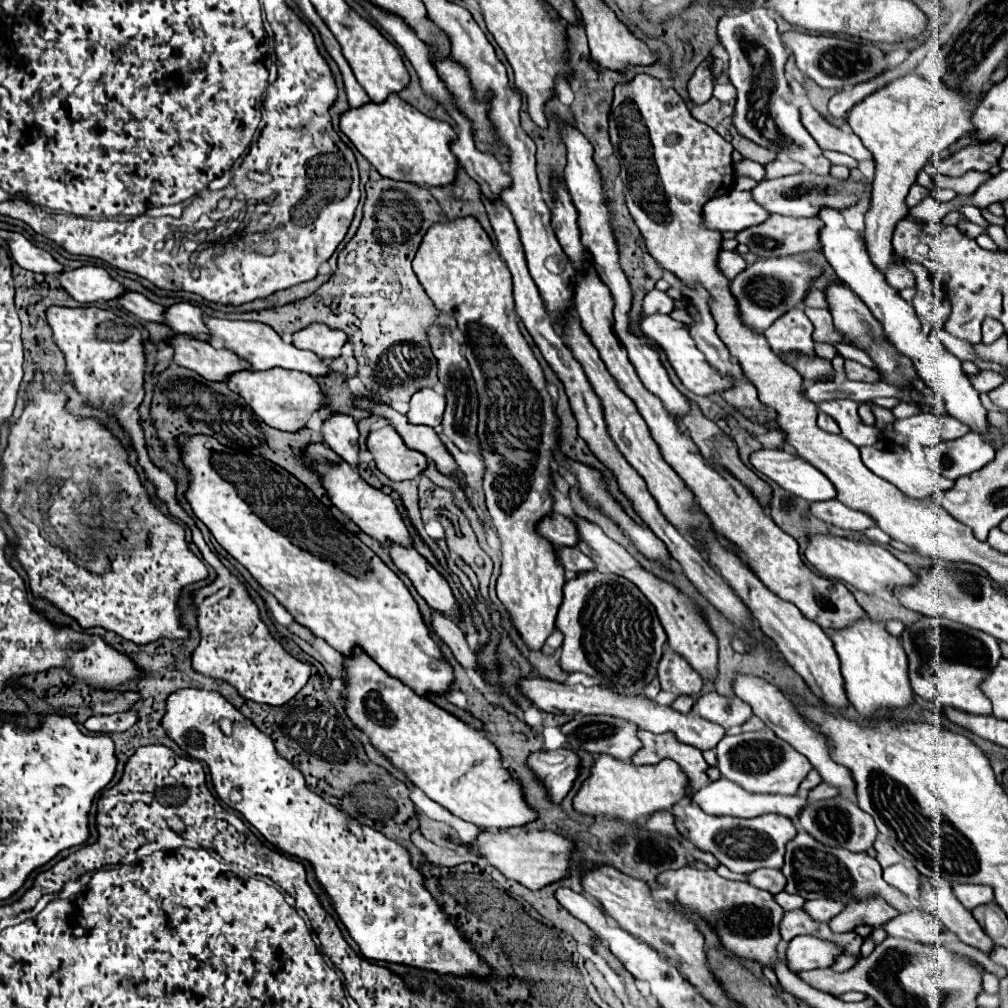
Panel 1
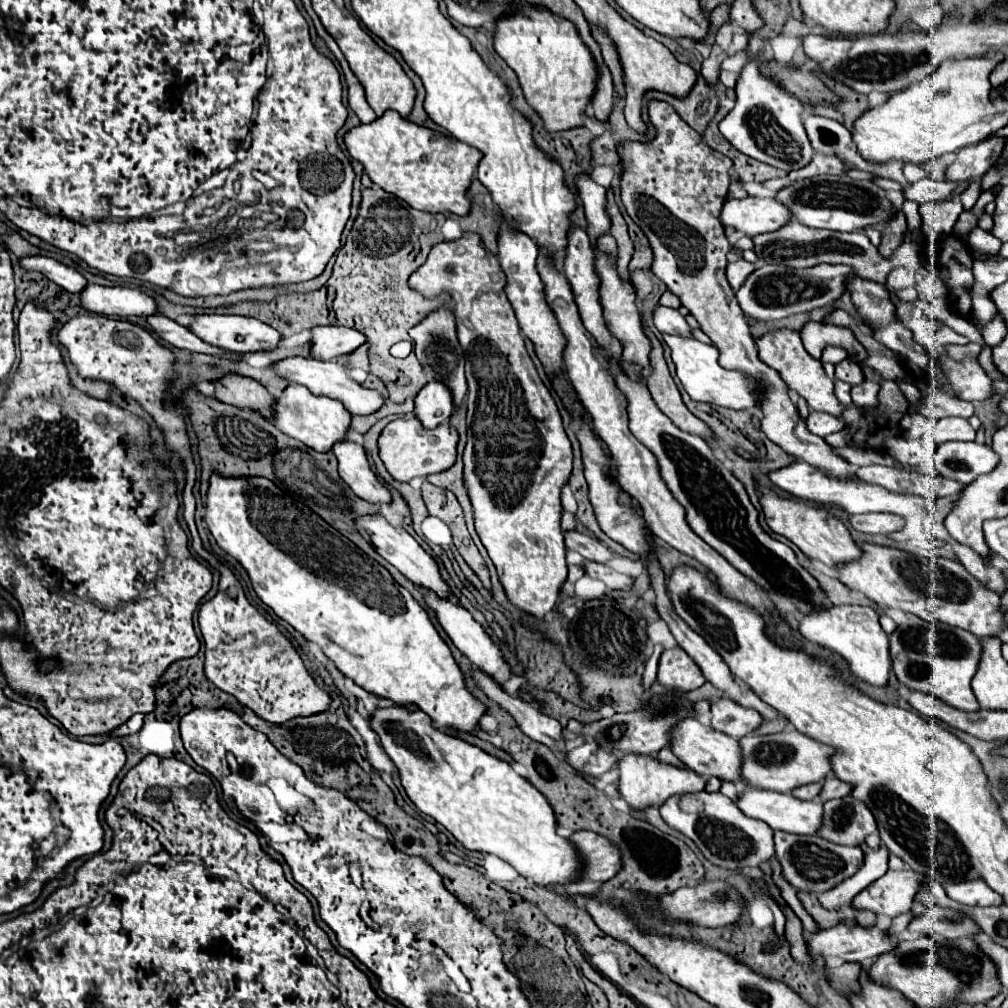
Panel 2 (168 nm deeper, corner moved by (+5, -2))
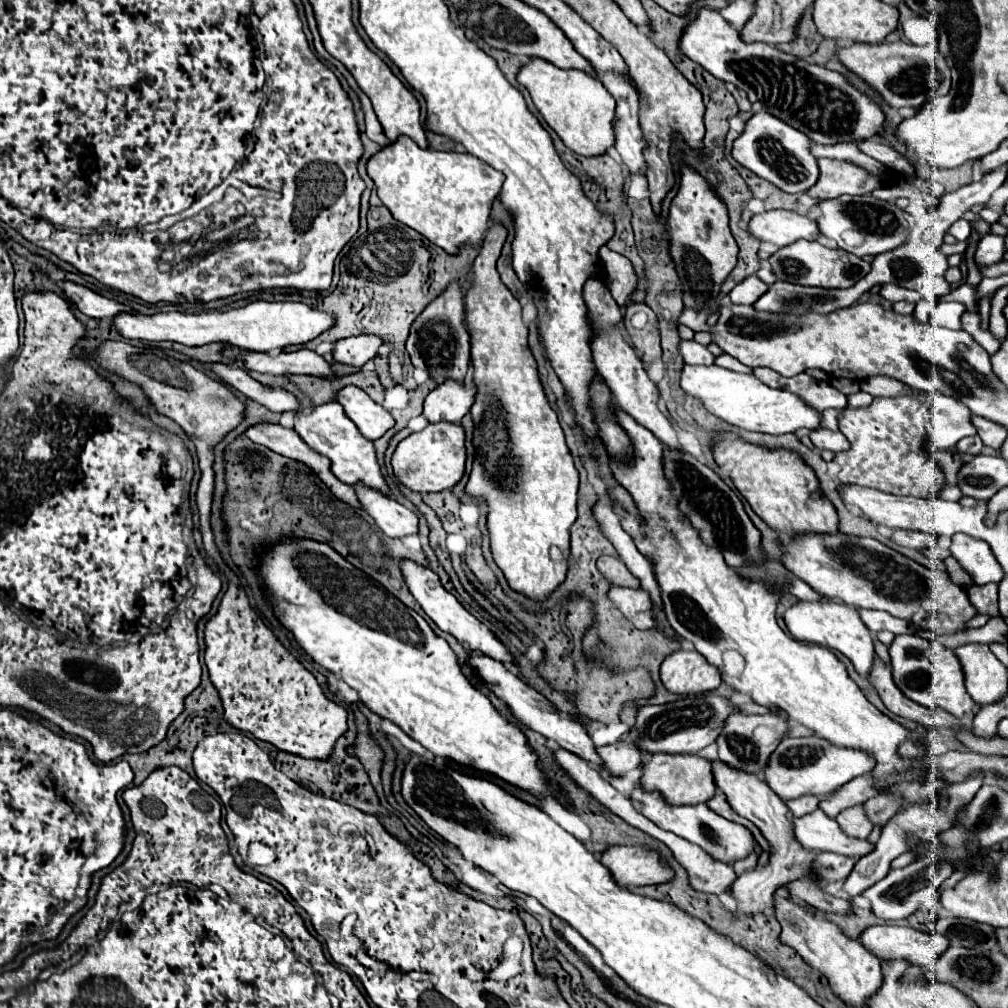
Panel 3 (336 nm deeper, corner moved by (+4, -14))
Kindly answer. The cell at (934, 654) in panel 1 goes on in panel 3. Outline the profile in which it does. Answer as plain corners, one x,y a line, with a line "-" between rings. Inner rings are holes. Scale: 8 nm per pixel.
902,634
896,636
890,644
890,658
894,682
910,700
930,708
944,708
946,712
952,712
964,722
970,722
974,718
976,702
966,692
964,672
952,648
946,648
916,634

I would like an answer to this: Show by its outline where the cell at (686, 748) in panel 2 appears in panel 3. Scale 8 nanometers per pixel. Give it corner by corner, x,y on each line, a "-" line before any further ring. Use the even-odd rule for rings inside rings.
712,760
712,774
714,774
714,782
716,788
726,796
728,804
732,806
732,810
744,818
748,818
762,834
764,838
772,844
772,854
770,854
770,864
768,866
758,866
752,872
746,872
742,876
738,876
738,880
732,882
732,886
728,888
728,894
736,900
736,916
752,916
758,912
766,912
770,908
774,908
774,890
784,886
790,880
808,876
808,864
812,864
812,850
802,848
800,844
796,844
794,836
792,836
792,824
788,814
786,804
770,790
770,786
758,778
752,776
752,772
744,772
740,768
734,768
730,764
724,764
720,760

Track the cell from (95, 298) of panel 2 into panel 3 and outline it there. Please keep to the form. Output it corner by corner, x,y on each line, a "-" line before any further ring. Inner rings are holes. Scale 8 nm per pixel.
252,302
238,310
226,312
202,312
202,314
182,314
182,312
160,312
146,316
142,312
118,312
114,316
114,326
124,338
140,338
148,342
180,342
186,346
202,346
212,342
230,342
246,350
270,352
282,350
288,344
304,344
334,324
334,316
314,310
298,302

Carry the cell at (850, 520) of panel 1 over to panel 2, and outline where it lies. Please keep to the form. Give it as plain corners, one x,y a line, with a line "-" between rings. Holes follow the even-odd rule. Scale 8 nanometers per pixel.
853,514
851,526
859,532
871,534
891,534
905,526
905,520
895,514

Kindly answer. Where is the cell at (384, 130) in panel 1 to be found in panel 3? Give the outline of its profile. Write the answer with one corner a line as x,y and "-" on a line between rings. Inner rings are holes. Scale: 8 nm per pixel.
408,136
396,138
370,156
366,170
392,216
450,254
456,254
462,242
480,246
488,228
490,206
504,182
500,172
472,154
420,148

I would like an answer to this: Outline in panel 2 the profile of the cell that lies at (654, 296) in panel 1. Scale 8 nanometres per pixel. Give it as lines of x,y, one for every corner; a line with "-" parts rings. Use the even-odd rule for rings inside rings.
659,306
655,310
655,326
663,334
673,334
673,336
683,336
683,338
693,338
691,326
685,322
685,318
679,314
679,310

